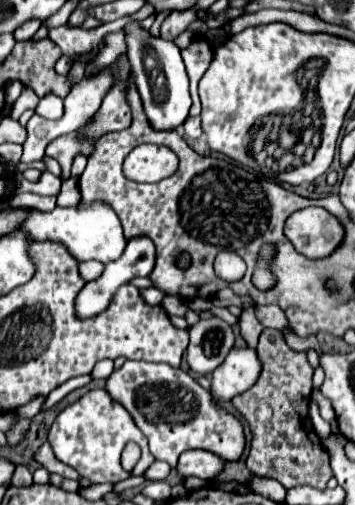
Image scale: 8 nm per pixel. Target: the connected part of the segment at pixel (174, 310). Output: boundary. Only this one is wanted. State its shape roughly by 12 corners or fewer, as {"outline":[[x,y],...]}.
{"outline":[[166,296],[162,300],[162,308],[168,314],[176,314],[186,318],[190,310],[182,298]]}

